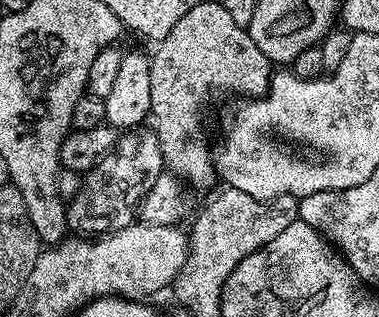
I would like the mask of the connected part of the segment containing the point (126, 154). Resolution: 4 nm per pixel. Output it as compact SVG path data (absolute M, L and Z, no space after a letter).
M140 125L128 130L127 135L116 142L115 147L98 165L91 171L86 172L80 181L77 193L66 204L67 225L70 234L75 237L98 237L101 235L112 235L114 231L120 231L136 222L139 213L139 202L157 185L157 177L161 177L165 171L163 166L163 154L159 138L150 126Z

